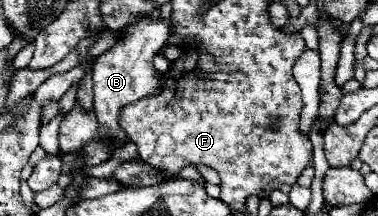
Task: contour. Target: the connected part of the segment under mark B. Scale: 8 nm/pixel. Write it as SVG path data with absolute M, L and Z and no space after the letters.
M141 17L137 23L129 23L121 29L117 43L95 59L93 83L95 83L95 115L101 123L101 139L111 135L115 147L125 143L125 133L119 129L119 111L127 103L135 103L145 95L159 91L159 73L153 67L153 55L169 39L169 25L163 19Z

